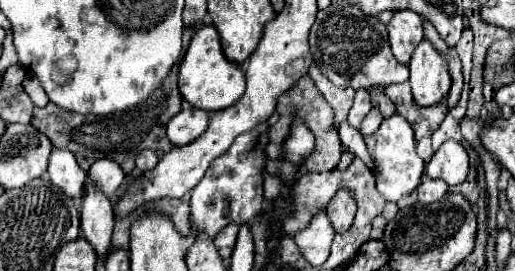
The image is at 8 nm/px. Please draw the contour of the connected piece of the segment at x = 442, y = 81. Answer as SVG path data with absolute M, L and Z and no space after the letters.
M423 39L411 55L411 89L417 105L429 107L439 103L451 89L451 75L445 57Z

